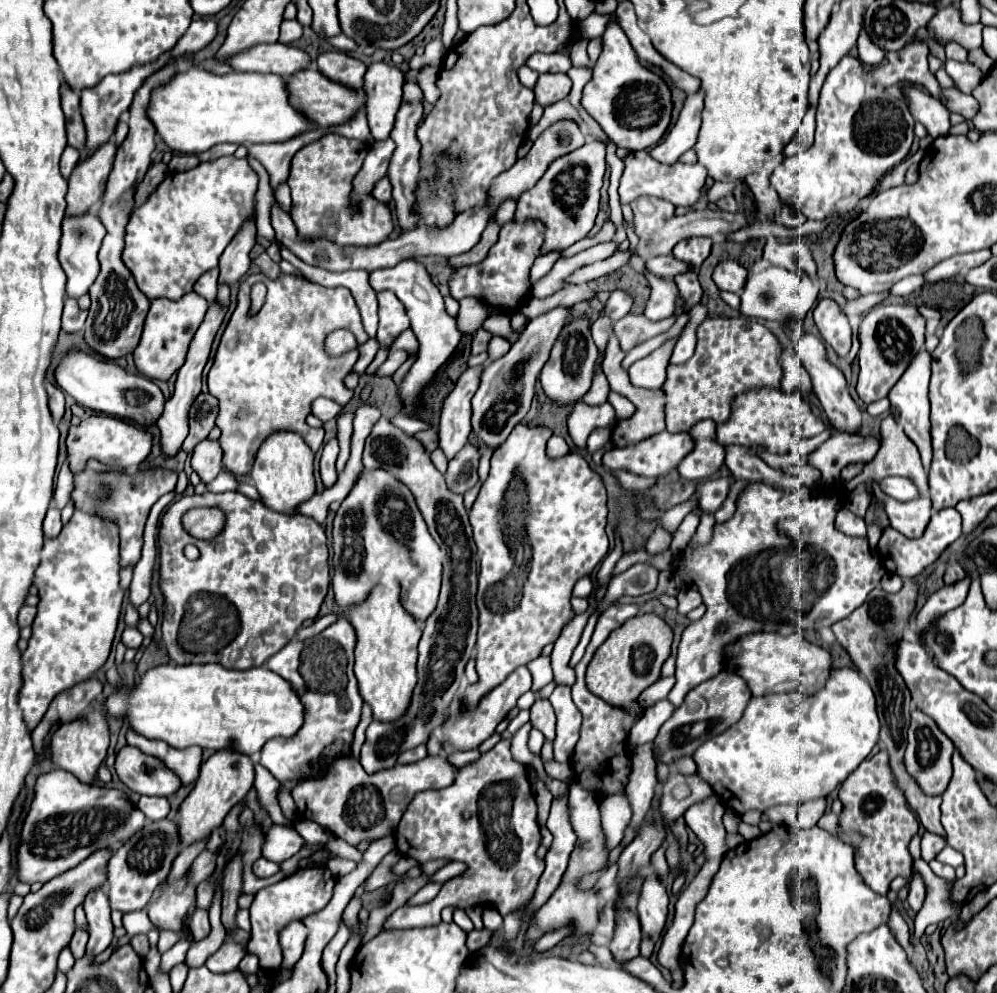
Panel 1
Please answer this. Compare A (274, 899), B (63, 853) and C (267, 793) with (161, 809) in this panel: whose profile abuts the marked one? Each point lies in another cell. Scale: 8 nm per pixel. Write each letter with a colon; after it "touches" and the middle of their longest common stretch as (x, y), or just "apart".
A: apart
B: touches (141, 811)
C: apart

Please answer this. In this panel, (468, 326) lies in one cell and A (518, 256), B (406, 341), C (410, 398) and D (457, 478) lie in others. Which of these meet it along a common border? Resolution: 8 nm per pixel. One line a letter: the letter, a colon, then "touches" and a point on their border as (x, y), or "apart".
A: touches (475, 298)
B: apart
C: touches (458, 327)
D: apart

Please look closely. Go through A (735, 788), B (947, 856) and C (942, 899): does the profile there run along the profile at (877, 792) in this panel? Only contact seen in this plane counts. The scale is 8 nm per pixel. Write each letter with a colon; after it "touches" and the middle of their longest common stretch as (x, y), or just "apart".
A: touches (850, 774)
B: apart
C: touches (909, 850)

